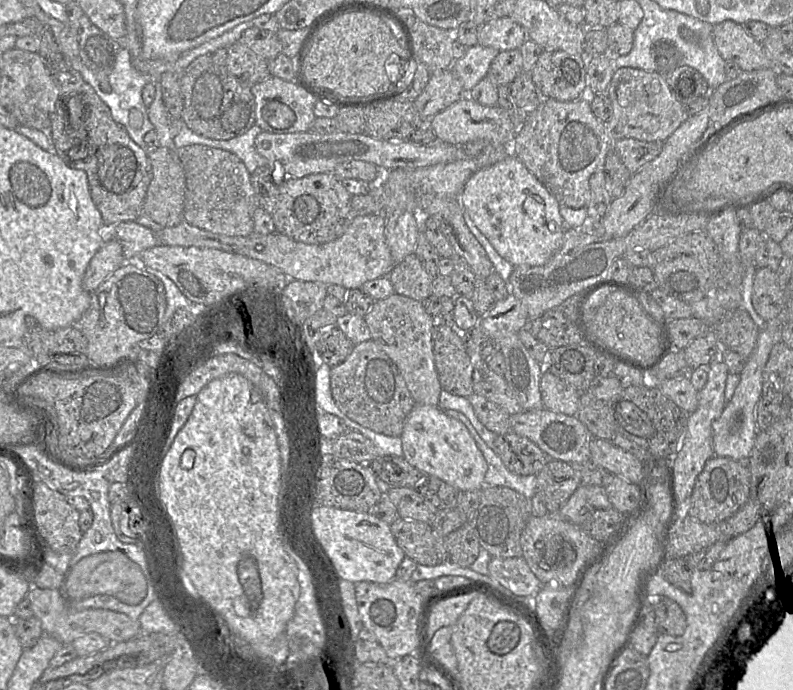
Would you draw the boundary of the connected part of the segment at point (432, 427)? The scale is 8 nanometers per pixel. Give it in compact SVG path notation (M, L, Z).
M415 404L400 438L404 459L424 475L436 477L459 491L484 488L488 469L484 455L467 427L439 406Z

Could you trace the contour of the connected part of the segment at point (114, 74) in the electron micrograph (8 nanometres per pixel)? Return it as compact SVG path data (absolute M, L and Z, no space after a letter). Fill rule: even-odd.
M121 47L117 52L114 66L108 75L107 81L99 81L97 75L88 69L79 57L71 59L70 62L72 67L81 74L83 80L93 87L97 95L109 107L113 120L125 127L130 138L138 146L147 150L144 136L146 133L154 129L154 125L148 118L147 107L142 100L142 90L148 82L154 80L152 80L150 76L142 74L134 67L128 49ZM133 109L140 111L143 116L143 125L141 128L133 128L129 123L129 114Z

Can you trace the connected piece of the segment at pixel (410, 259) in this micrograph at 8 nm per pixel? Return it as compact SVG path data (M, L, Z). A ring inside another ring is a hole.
M415 253L408 255L395 265L387 276L394 292L423 302L432 295L432 277Z

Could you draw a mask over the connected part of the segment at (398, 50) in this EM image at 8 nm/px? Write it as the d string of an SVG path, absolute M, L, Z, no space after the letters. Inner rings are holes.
M350 12L334 19L315 35L303 60L303 78L313 87L332 91L344 98L384 95L397 84L403 69L401 59L406 55L404 35L394 21L370 12Z

